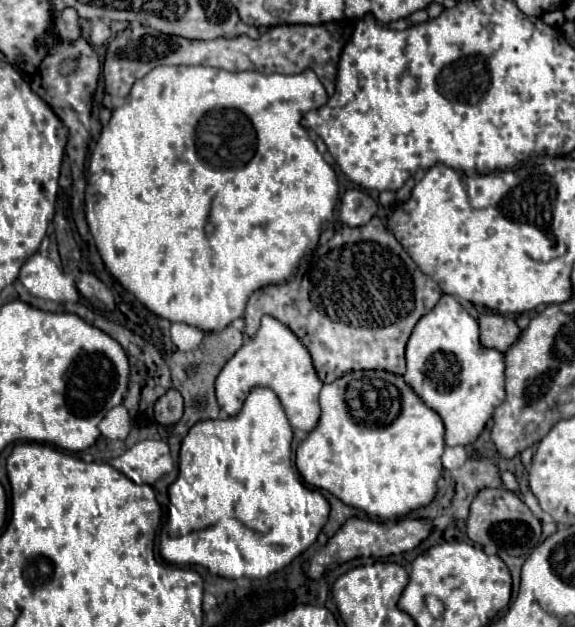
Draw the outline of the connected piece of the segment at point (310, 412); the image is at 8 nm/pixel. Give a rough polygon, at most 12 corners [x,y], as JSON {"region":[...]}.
{"region":[[263,316],[219,372],[229,416],[251,388],[271,388],[293,428],[317,426],[319,392],[307,348]]}

